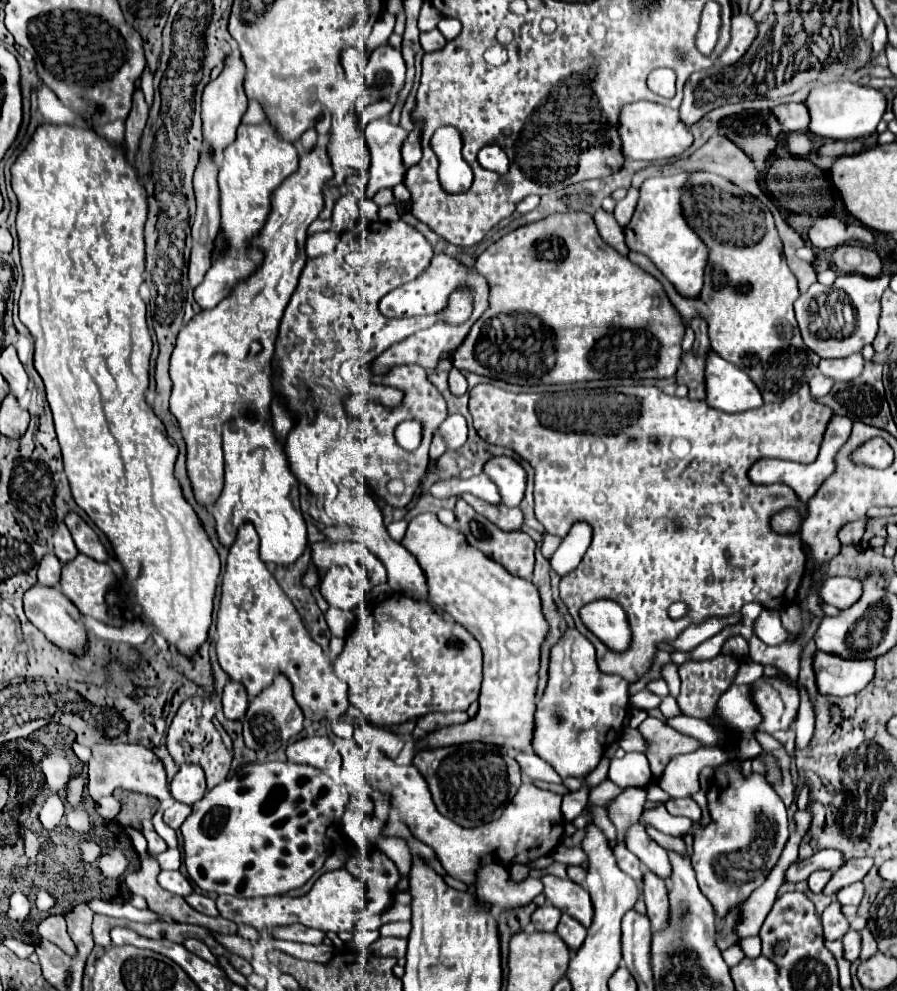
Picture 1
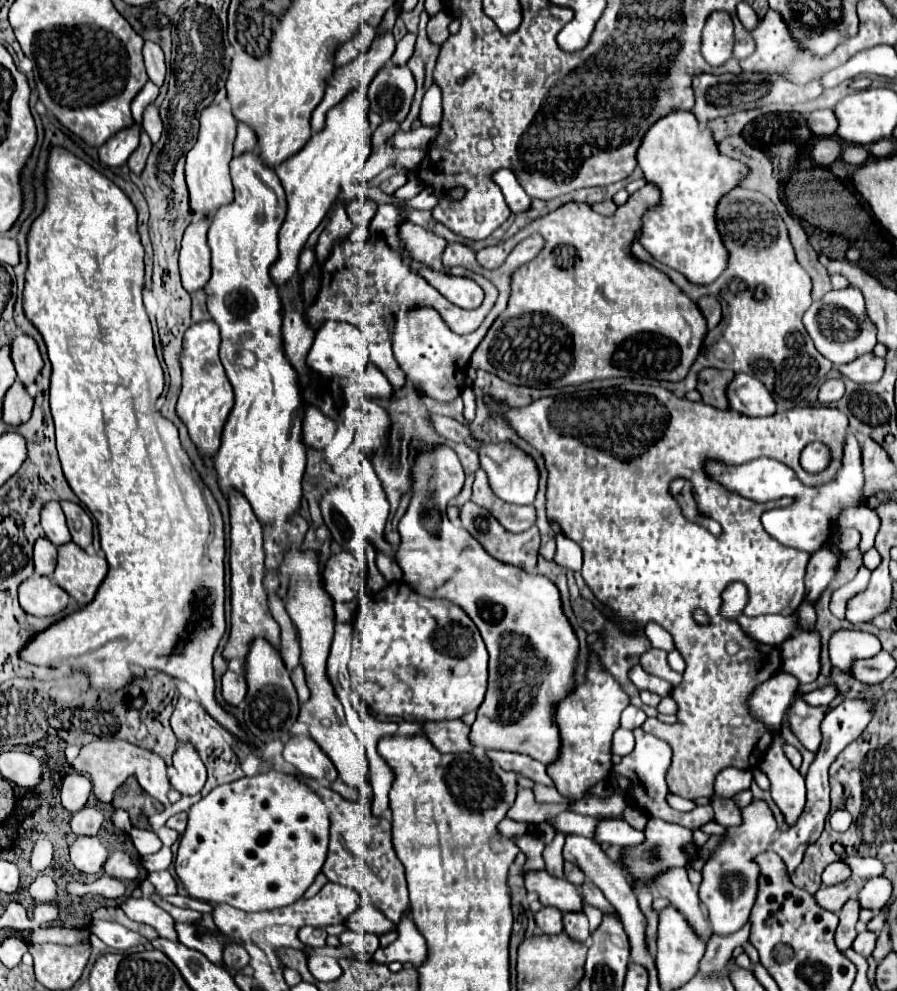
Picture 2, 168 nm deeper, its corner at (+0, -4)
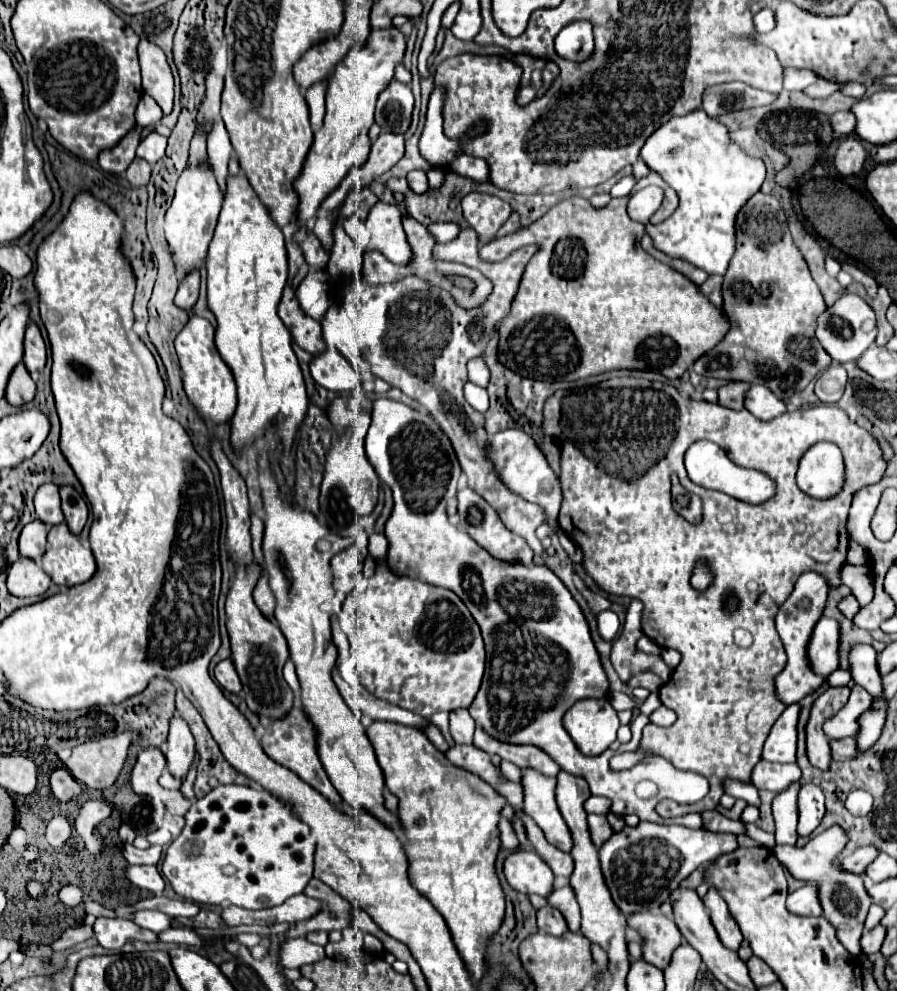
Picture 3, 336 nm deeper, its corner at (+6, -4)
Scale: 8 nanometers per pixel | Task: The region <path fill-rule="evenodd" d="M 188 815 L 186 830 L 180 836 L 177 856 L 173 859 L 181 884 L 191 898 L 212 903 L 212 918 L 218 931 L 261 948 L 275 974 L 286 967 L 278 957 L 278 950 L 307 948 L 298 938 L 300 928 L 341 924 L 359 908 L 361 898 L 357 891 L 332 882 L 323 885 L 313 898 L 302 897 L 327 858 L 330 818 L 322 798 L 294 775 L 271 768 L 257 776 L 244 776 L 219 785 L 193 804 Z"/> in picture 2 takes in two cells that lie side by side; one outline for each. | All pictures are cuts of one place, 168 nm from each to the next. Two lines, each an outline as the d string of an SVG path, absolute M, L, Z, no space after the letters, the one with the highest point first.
M273 768L268 770L268 772L258 773L257 776L244 776L234 780L234 782L225 783L213 788L207 796L202 796L199 802L191 806L188 815L186 830L180 836L177 856L174 856L173 859L175 872L177 872L181 884L183 884L191 898L212 903L213 906L227 904L233 906L233 908L252 913L289 906L296 902L296 900L299 900L299 898L302 898L307 888L313 884L317 874L320 874L328 855L330 818L326 804L306 783L298 780L292 774L284 774Z
M327 882L323 885L320 892L313 898L299 898L296 902L289 906L274 908L274 910L263 912L245 912L227 904L214 905L212 910L212 918L216 929L226 936L239 939L242 942L256 944L261 951L267 954L275 974L279 974L279 970L283 970L286 966L282 964L282 960L278 957L280 949L296 949L304 950L307 946L298 938L297 932L303 926L312 926L313 928L324 928L330 924L341 924L346 922L346 918L359 908L361 898L357 891L348 888L348 886L340 886Z

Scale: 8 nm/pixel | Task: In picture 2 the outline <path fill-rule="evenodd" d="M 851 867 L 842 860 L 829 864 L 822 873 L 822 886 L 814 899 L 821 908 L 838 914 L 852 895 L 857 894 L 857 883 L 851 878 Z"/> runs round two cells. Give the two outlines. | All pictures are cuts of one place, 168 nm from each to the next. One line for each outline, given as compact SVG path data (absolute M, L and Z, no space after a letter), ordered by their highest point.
M842 860L835 861L829 864L822 873L822 884L825 886L832 886L840 884L844 880L851 878L851 867Z
M848 878L840 884L832 886L822 885L817 892L815 892L814 899L818 902L821 908L838 914L841 907L849 900L852 895L857 894L858 884L853 878Z

